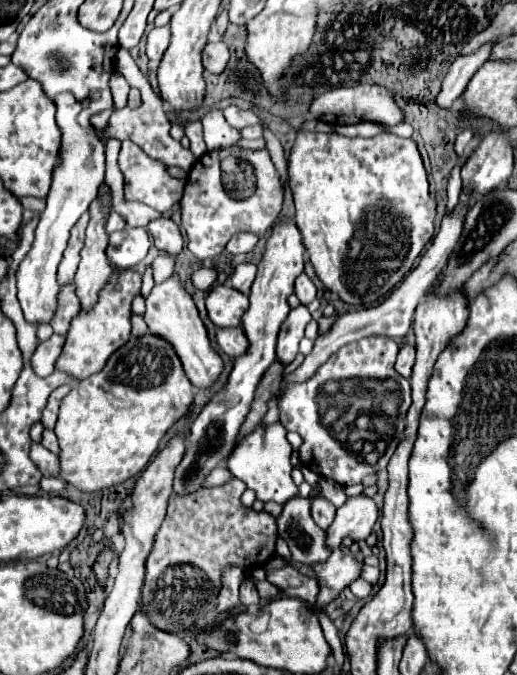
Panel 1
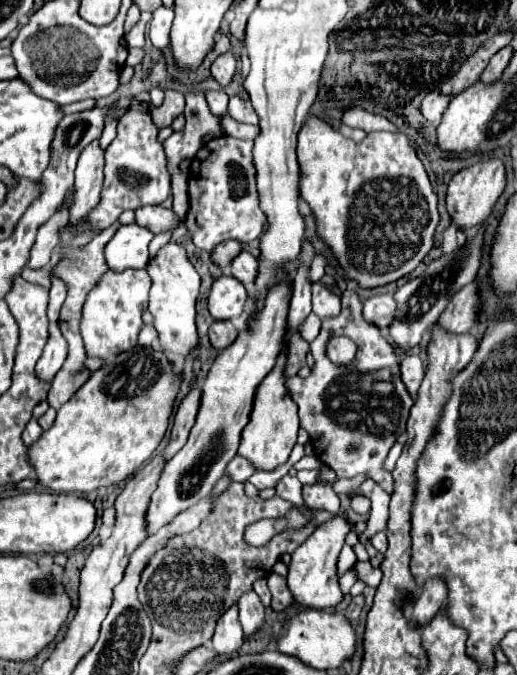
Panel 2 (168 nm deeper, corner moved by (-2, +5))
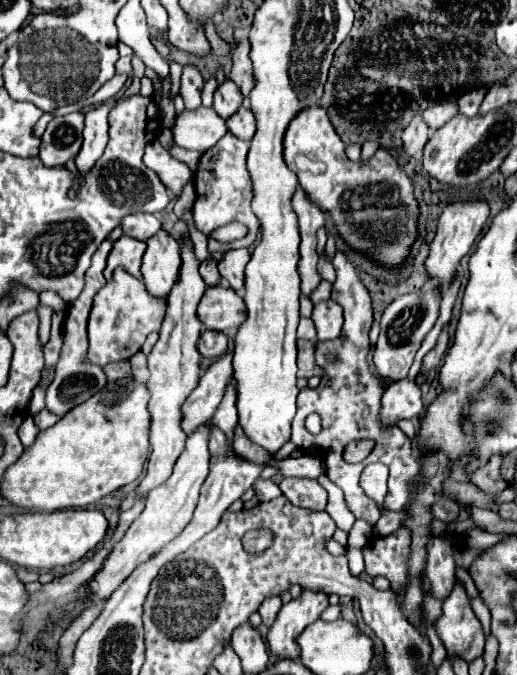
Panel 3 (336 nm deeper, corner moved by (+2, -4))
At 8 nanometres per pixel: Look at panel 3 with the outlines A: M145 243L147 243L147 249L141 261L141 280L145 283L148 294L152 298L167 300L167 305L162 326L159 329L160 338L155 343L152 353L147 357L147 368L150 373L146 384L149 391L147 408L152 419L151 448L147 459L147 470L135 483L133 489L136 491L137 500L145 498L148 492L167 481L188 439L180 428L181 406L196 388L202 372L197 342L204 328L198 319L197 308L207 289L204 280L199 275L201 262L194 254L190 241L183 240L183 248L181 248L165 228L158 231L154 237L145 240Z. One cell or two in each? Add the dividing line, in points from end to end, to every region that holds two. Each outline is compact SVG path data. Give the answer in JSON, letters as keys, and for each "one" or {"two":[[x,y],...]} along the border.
{"A":{"two":[[181,248],[179,276],[177,283],[167,294],[167,299]]}}

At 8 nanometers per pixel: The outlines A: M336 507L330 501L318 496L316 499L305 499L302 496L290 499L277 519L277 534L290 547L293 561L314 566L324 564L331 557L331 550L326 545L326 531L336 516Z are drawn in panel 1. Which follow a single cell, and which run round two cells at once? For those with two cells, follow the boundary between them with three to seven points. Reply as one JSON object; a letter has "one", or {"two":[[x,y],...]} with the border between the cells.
{"A":{"two":[[311,500],[310,516],[324,530]]}}

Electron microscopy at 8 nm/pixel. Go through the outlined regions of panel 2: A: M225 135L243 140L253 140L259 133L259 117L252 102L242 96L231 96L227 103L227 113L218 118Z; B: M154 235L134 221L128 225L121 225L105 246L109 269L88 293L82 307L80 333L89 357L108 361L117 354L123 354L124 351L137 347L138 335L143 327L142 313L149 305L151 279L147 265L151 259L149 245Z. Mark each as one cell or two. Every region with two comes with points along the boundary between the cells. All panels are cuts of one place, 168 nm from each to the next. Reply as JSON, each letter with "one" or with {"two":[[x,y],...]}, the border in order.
{"A":{"two":[[226,113],[237,121],[256,125]]},"B":{"two":[[108,269],[114,271],[121,271],[127,268],[146,269]]}}

